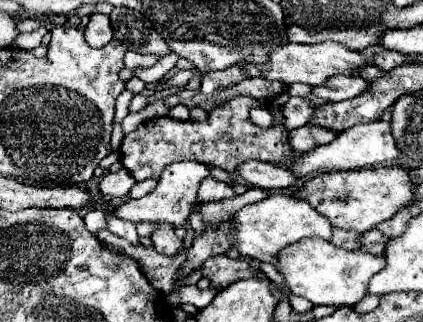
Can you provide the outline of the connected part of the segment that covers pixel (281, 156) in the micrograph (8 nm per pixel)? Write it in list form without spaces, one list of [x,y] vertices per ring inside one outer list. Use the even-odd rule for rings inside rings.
[[[234,97],[218,107],[214,107],[208,115],[206,123],[198,121],[178,121],[172,117],[160,117],[140,123],[132,133],[124,135],[120,147],[120,163],[128,169],[128,173],[136,181],[144,181],[148,177],[158,179],[162,169],[170,163],[194,159],[206,165],[220,167],[228,173],[236,173],[238,167],[250,159],[272,161],[272,163],[288,163],[298,153],[288,143],[288,129],[282,123],[274,123],[268,129],[256,129],[248,117],[250,107],[268,107],[274,111],[274,105],[266,101],[258,101],[252,97]]]

